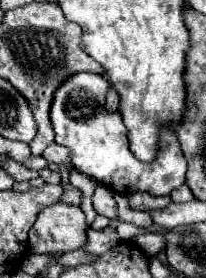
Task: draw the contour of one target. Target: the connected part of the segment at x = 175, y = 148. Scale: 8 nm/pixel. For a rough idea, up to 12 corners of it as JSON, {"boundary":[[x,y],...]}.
{"boundary":[[77,73],[51,105],[73,169],[115,193],[169,195],[187,161],[167,127],[139,161],[111,83]]}

